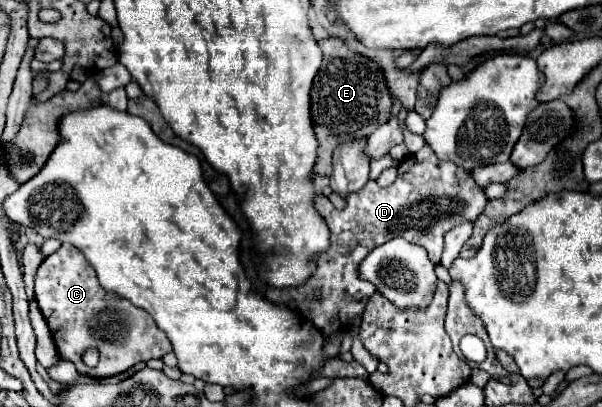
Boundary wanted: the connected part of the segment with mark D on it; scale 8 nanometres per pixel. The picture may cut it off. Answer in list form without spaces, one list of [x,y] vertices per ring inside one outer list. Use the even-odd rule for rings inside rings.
[[[425,145],[401,161],[397,181],[391,187],[379,187],[377,181],[367,181],[361,191],[351,193],[345,201],[345,209],[339,211],[325,195],[313,199],[317,213],[325,219],[331,231],[329,251],[315,259],[317,269],[313,271],[313,277],[299,287],[267,287],[265,293],[271,301],[299,307],[303,317],[311,319],[325,337],[349,329],[353,321],[363,315],[369,297],[377,291],[371,283],[357,279],[357,267],[371,249],[393,237],[403,237],[409,243],[423,245],[429,259],[437,265],[441,261],[445,233],[465,221],[473,223],[483,213],[487,197],[483,187],[473,181],[471,171],[439,159],[433,149]],[[315,287],[321,289],[321,299],[317,301],[313,299]]]

